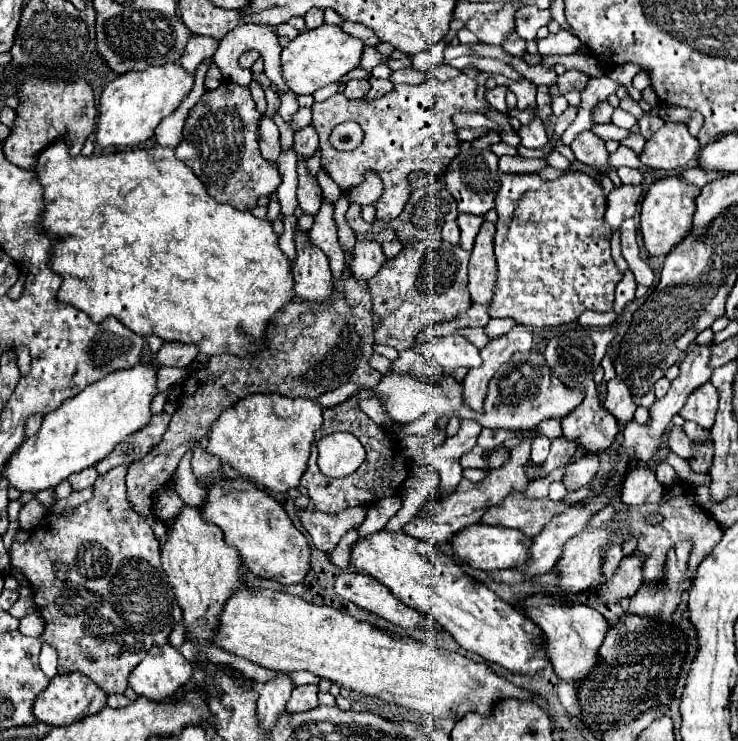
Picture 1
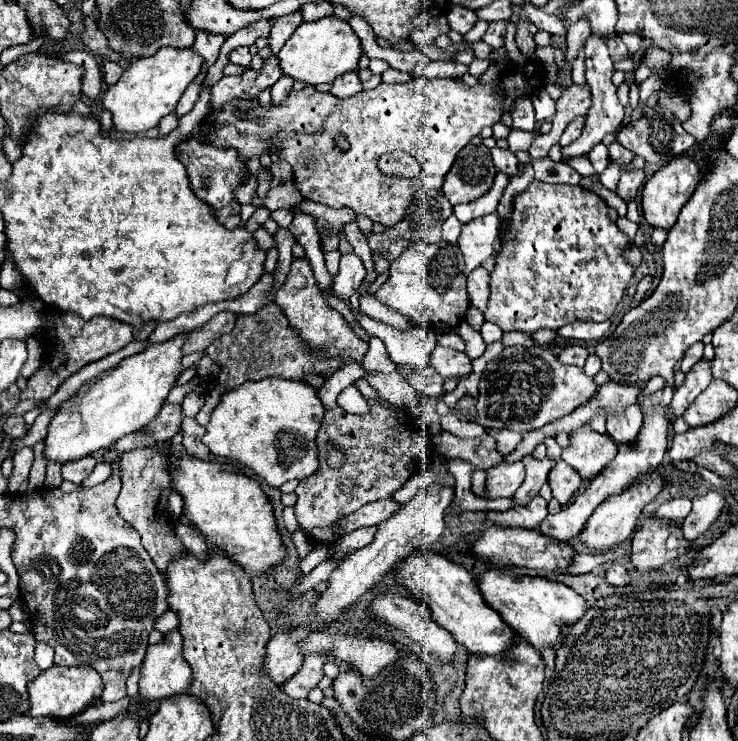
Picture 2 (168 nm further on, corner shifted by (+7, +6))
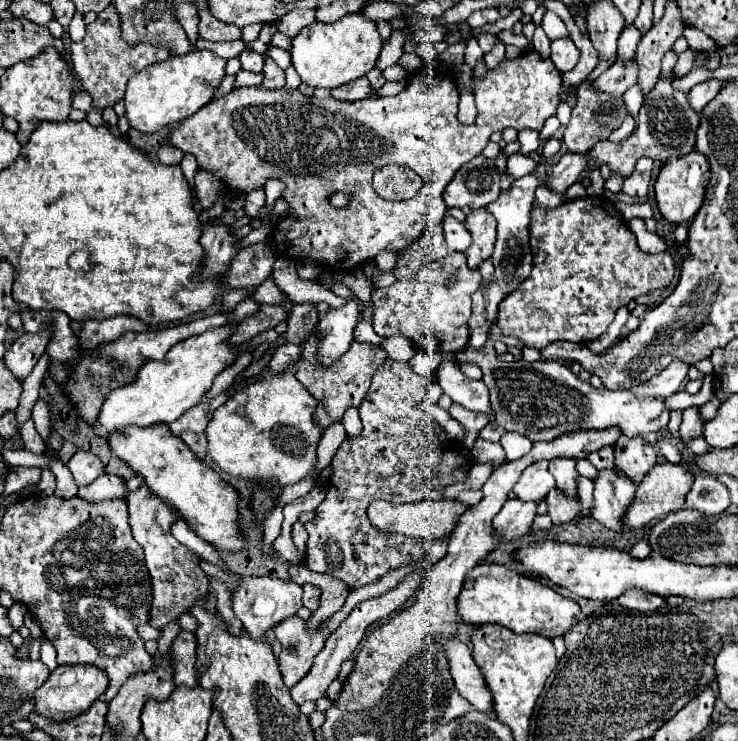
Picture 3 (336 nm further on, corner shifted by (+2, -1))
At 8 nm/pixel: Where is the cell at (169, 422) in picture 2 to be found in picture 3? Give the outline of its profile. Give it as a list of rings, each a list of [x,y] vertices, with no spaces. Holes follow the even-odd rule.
[[[200,404],[194,406],[190,410],[186,410],[186,414],[182,414],[182,418],[178,418],[176,422],[170,422],[170,430],[174,436],[180,436],[184,430],[192,430],[192,432],[204,432],[208,418],[206,418],[206,408],[208,404]]]

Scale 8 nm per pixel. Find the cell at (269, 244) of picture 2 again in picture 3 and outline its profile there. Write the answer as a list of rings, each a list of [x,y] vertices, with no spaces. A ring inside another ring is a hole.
[[[271,274],[269,278],[257,288],[252,298],[260,304],[280,306],[288,296],[277,287]]]

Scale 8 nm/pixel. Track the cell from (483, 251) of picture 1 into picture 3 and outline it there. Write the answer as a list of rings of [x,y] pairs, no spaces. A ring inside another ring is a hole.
[[[482,208],[474,210],[468,214],[464,222],[466,230],[472,234],[472,244],[466,250],[468,256],[468,266],[476,270],[484,260],[488,260],[494,252],[494,242],[496,242],[496,230],[494,230],[494,216]]]

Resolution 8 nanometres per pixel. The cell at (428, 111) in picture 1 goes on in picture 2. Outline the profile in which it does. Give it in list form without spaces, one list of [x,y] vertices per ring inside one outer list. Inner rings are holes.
[[[527,61],[523,67],[511,65],[495,85],[477,83],[475,87],[465,87],[453,79],[413,77],[399,85],[379,83],[375,89],[347,99],[305,87],[303,91],[291,91],[281,105],[259,105],[257,99],[229,101],[197,131],[197,139],[219,149],[235,149],[243,163],[263,153],[275,155],[279,149],[279,159],[293,167],[293,181],[305,199],[333,209],[349,207],[355,215],[365,215],[373,223],[393,227],[405,217],[419,189],[441,189],[457,153],[483,127],[493,127],[503,113],[513,109],[517,99],[529,97],[543,83],[543,65]],[[339,133],[349,141],[347,151],[335,145]],[[395,149],[413,155],[421,163],[421,187],[415,187],[415,179],[385,177],[379,173],[377,159]]]

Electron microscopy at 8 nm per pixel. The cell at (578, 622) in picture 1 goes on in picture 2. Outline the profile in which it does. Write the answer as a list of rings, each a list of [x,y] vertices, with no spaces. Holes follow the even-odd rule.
[[[489,569],[485,573],[473,575],[479,585],[479,591],[489,607],[493,607],[501,619],[515,629],[521,637],[525,637],[535,649],[557,649],[561,647],[561,627],[565,623],[575,623],[587,611],[585,601],[567,585],[549,581],[545,577],[531,577],[519,573],[501,573]]]

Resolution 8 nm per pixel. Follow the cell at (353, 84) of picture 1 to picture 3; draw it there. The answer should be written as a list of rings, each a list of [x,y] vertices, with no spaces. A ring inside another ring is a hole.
[[[366,78],[360,80],[352,80],[344,86],[338,86],[336,90],[332,90],[332,98],[336,100],[364,100],[370,96],[370,84]]]

